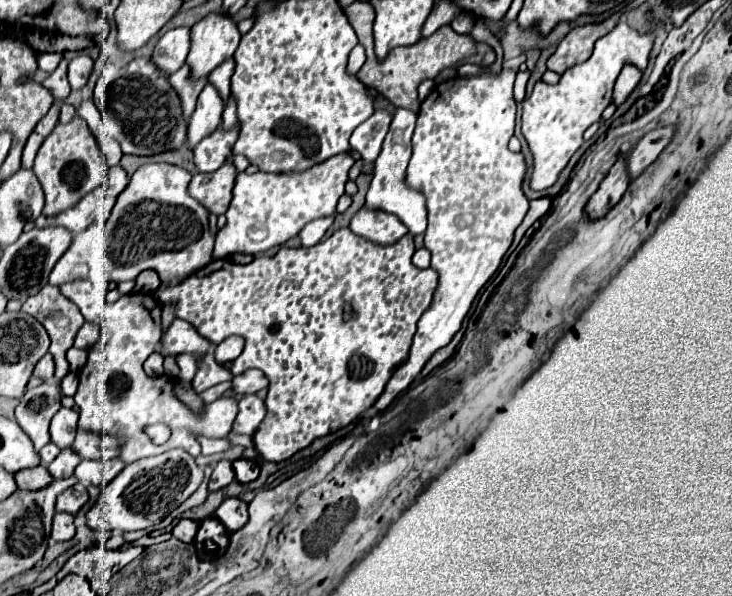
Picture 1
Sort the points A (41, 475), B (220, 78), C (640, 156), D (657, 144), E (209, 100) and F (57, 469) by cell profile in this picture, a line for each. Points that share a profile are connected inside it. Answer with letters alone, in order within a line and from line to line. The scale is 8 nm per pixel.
A
B
C D
E
F

